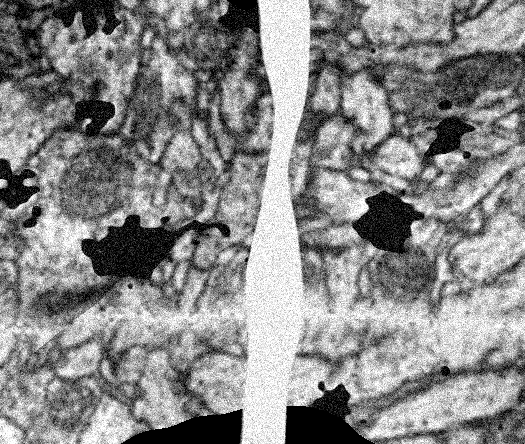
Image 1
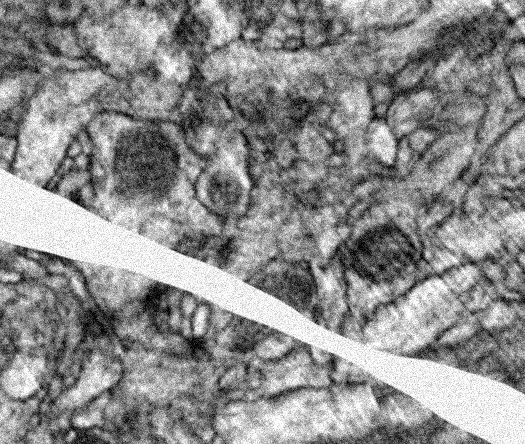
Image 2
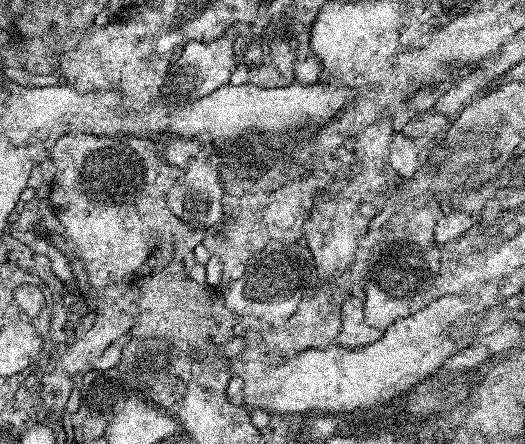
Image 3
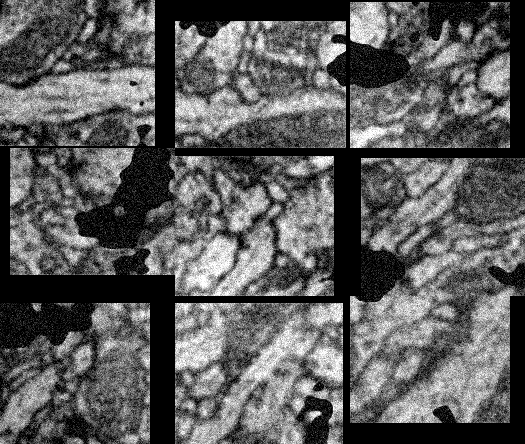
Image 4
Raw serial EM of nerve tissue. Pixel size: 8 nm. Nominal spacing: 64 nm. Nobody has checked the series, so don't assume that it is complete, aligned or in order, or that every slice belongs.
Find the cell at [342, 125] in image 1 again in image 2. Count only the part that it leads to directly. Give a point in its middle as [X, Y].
[312, 147]

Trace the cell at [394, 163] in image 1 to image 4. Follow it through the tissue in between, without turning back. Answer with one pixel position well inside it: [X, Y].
[416, 183]

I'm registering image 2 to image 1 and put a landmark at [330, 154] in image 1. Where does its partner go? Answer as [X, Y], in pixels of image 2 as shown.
[317, 140]

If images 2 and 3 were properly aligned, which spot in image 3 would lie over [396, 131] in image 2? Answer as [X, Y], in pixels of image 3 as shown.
[414, 146]

